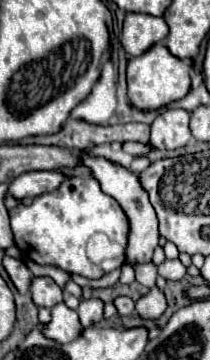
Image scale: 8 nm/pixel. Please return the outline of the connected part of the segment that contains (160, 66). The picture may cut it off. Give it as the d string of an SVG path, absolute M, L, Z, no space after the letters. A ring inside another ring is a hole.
M163 44L149 48L145 54L131 58L127 64L127 84L129 84L129 100L139 110L159 110L171 102L181 100L191 86L189 80L190 66L188 62L173 58Z

